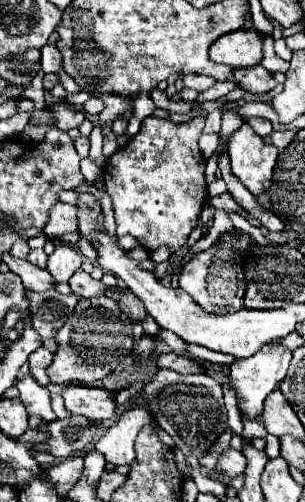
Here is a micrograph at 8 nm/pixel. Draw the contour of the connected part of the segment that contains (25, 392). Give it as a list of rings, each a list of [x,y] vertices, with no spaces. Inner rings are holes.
[[[30,375],[16,381],[16,387],[20,391],[20,401],[28,409],[28,415],[40,415],[42,421],[54,421],[56,415],[50,409],[50,391],[38,381],[34,381]]]

